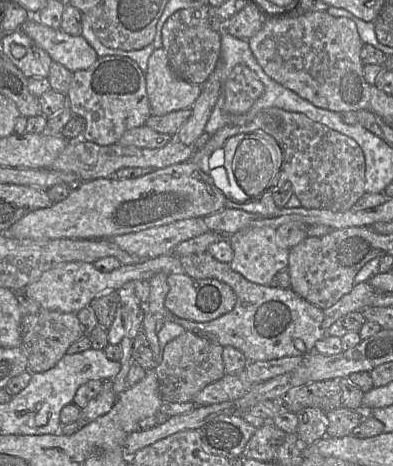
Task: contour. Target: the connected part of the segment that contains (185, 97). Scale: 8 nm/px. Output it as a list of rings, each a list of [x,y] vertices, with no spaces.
[[[163,47],[150,55],[145,78],[152,115],[191,108],[201,92],[200,85],[188,83],[173,72]]]

